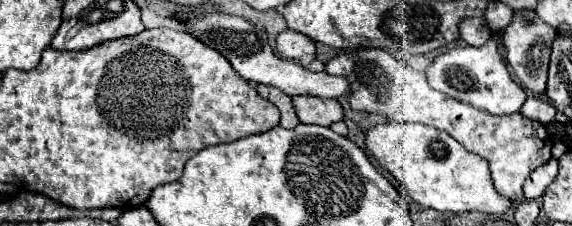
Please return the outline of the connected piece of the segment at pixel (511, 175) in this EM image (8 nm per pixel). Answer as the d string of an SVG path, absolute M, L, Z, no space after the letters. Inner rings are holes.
M359 48L355 52L345 52L333 58L325 66L325 72L333 76L345 76L349 80L349 104L353 110L379 112L395 122L421 122L437 130L445 130L467 150L489 160L495 188L513 202L523 198L523 182L529 178L529 174L551 158L553 144L541 122L537 122L535 138L535 122L521 114L495 116L473 108L471 104L459 102L443 92L435 92L421 72L413 70L409 64L397 60L385 50Z

